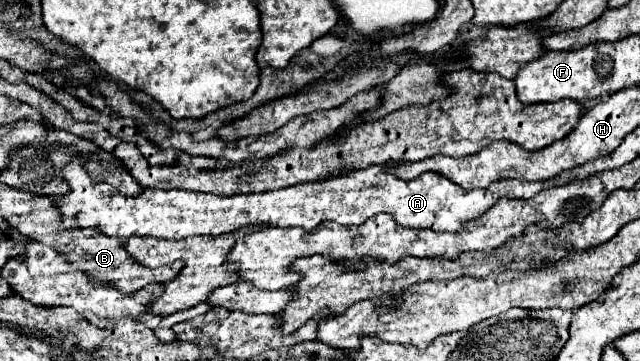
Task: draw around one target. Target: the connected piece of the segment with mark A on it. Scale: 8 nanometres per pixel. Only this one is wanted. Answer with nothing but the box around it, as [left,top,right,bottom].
[57,159,549,239]

